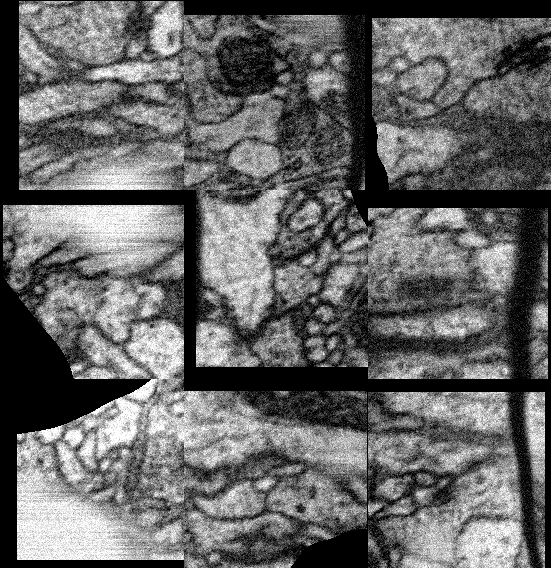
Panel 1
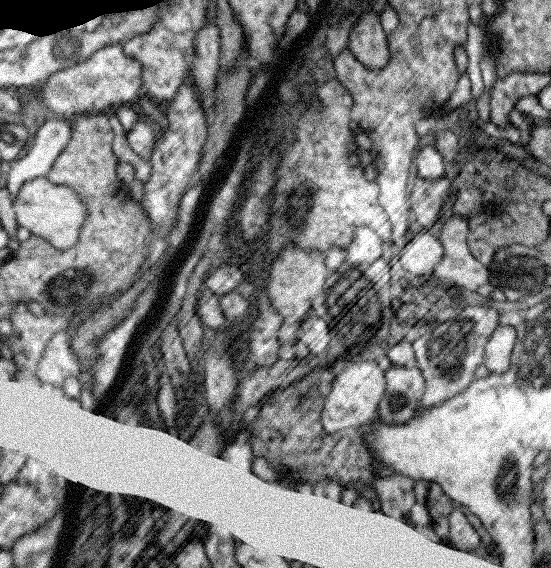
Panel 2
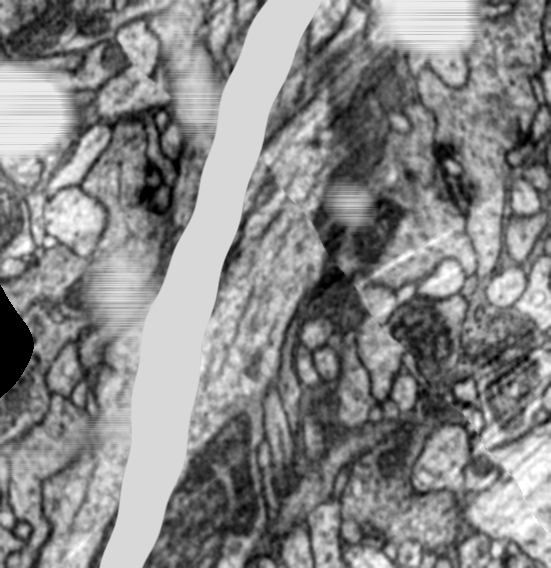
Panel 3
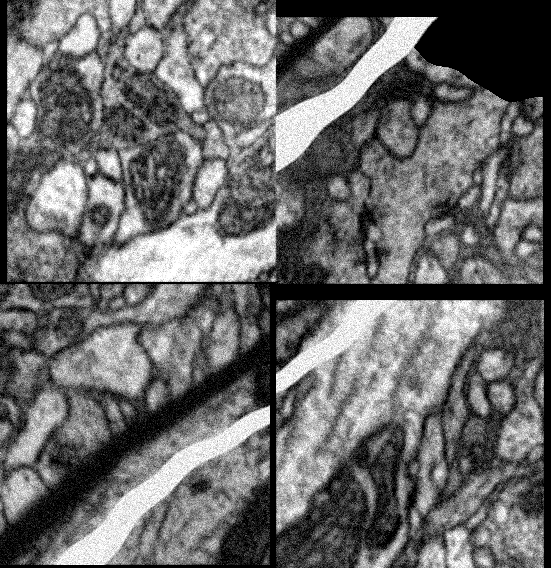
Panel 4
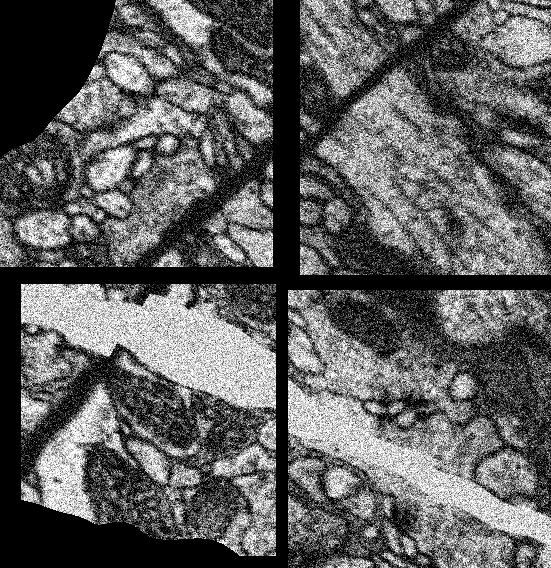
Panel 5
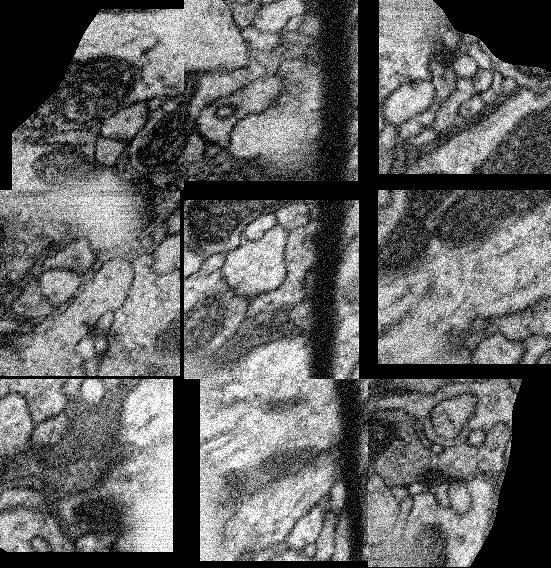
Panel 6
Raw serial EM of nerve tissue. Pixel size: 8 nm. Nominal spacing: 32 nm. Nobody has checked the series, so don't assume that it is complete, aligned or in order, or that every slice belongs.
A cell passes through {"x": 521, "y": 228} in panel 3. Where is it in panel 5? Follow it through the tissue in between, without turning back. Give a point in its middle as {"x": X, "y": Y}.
{"x": 305, "y": 472}

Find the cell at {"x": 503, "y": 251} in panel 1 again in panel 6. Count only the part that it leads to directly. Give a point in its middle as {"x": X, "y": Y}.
{"x": 255, "y": 266}

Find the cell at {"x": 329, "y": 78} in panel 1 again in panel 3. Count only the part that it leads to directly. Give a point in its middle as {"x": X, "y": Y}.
{"x": 510, "y": 397}

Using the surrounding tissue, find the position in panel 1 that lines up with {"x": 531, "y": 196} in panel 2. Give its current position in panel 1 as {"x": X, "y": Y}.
{"x": 173, "y": 429}

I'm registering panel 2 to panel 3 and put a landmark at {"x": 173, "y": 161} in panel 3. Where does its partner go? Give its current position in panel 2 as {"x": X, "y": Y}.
{"x": 144, "y": 154}

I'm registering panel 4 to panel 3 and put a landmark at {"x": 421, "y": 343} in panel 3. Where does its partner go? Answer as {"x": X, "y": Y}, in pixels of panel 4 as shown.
{"x": 64, "y": 100}

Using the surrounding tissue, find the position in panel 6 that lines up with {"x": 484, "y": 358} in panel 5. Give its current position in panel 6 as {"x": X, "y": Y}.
{"x": 113, "y": 417}

